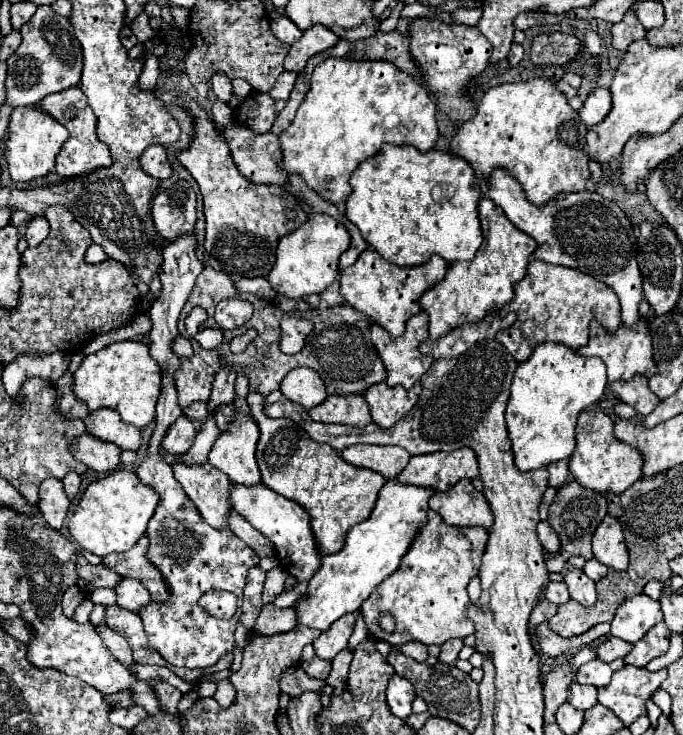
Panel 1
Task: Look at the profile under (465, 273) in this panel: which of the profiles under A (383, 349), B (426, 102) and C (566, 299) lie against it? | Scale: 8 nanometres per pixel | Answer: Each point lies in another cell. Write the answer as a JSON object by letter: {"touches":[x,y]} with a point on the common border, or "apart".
{"A":{"touches":[428,321]},"B":"apart","C":{"touches":[514,286]}}

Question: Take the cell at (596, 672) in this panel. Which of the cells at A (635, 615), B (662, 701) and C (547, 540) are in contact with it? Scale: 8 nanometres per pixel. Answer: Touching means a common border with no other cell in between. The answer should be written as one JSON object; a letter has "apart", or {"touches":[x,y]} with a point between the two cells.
{"A":"apart","B":"apart","C":"apart"}

